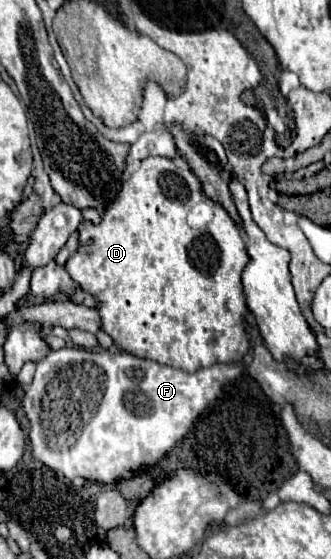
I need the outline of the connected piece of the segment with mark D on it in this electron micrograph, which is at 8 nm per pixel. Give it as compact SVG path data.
M149 156L123 182L117 200L105 208L101 222L95 226L85 220L79 226L81 248L67 260L69 276L101 302L97 310L103 330L117 346L139 358L149 358L185 372L241 360L249 348L243 322L247 304L241 286L241 272L247 264L245 242L237 224L219 204L213 204L213 220L203 230L191 228L187 216L201 202L213 204L203 194L201 182L191 170L177 168L171 158Z

